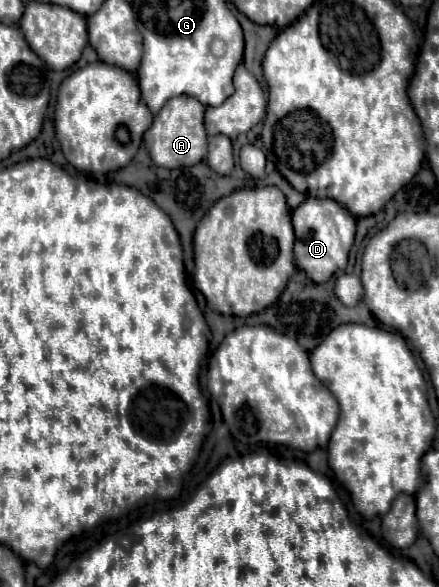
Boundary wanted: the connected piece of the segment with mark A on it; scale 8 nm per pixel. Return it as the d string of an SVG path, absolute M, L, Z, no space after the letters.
M174 97L154 117L152 127L148 129L148 133L144 133L144 145L158 167L192 167L206 157L208 137L204 129L204 111L206 107L200 105L200 101L196 101L194 97Z

